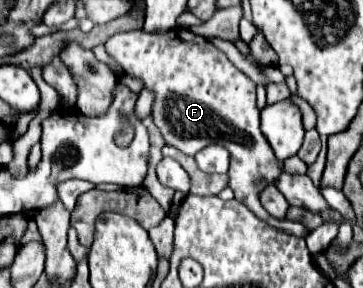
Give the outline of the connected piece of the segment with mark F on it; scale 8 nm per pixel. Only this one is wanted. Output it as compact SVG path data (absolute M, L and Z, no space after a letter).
M176 27L164 33L146 33L144 29L138 29L138 31L126 31L126 33L112 35L106 41L106 51L122 67L124 75L144 81L144 89L154 93L152 119L154 119L154 125L160 129L166 145L172 145L186 155L196 155L206 145L220 143L222 147L230 151L228 187L234 191L234 197L240 203L244 203L256 217L268 221L272 227L298 235L298 237L306 235L306 229L302 223L290 221L290 219L274 219L272 215L268 215L268 211L258 201L258 191L266 187L268 183L272 183L274 175L278 173L278 161L274 159L274 151L266 147L266 139L262 139L260 109L256 105L256 83L248 79L242 71L238 71L220 49L216 49L202 35L196 35L190 29Z

